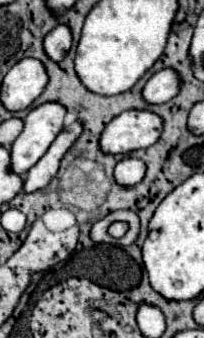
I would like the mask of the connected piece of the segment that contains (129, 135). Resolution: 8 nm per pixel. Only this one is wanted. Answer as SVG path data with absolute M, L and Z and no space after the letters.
M123 111L101 133L101 149L105 153L129 153L147 149L161 137L163 119L151 111Z

